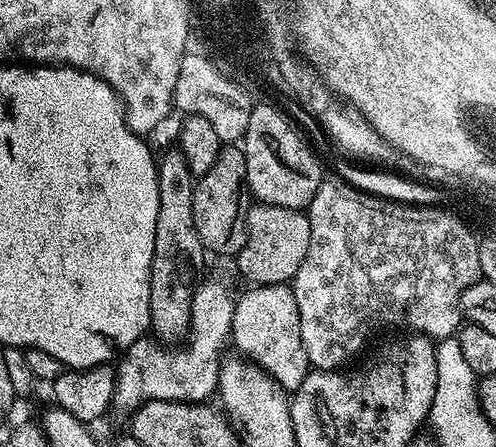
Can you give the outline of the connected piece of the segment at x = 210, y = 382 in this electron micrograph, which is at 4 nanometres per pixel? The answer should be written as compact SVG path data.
M199 284L194 290L192 336L187 349L165 347L149 336L129 345L116 365L113 412L133 415L146 401L158 398L168 401L205 402L210 399L208 397L214 397L218 387L219 366L224 357L222 347L232 337L230 328L234 302L235 298L230 297L224 286Z

